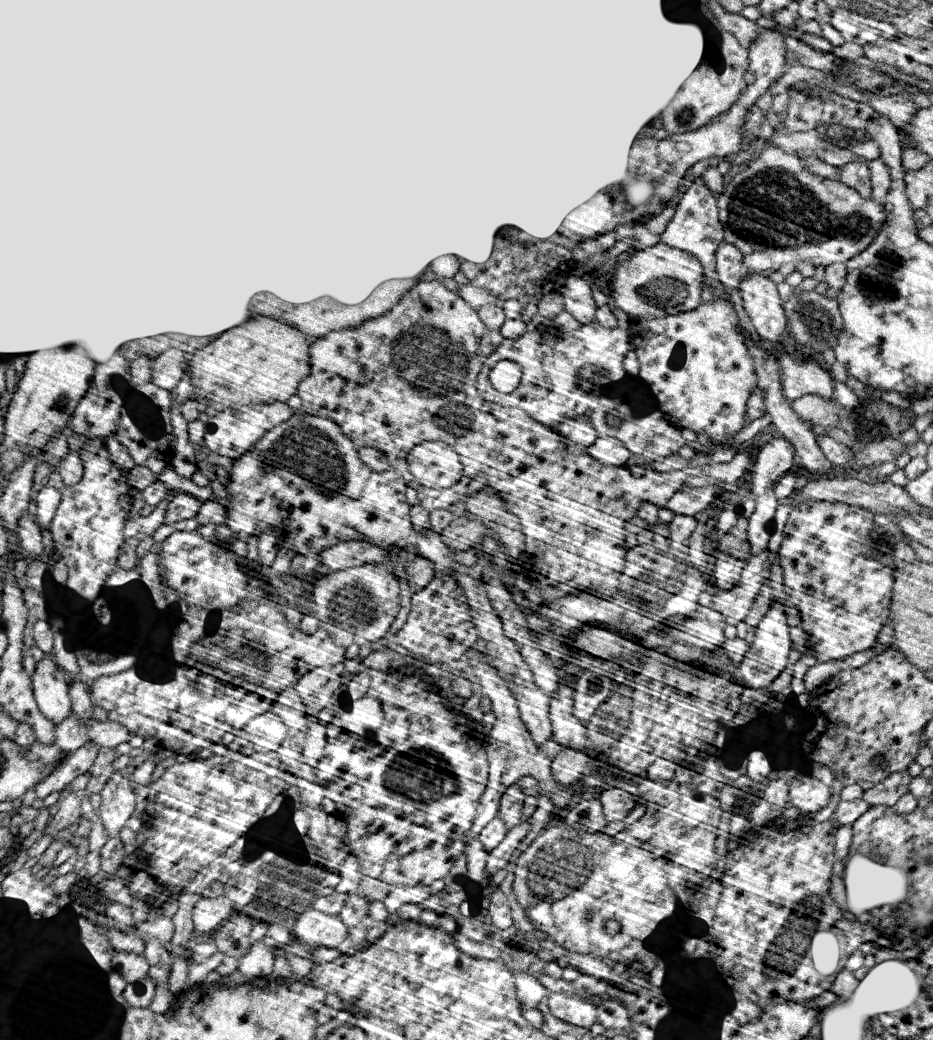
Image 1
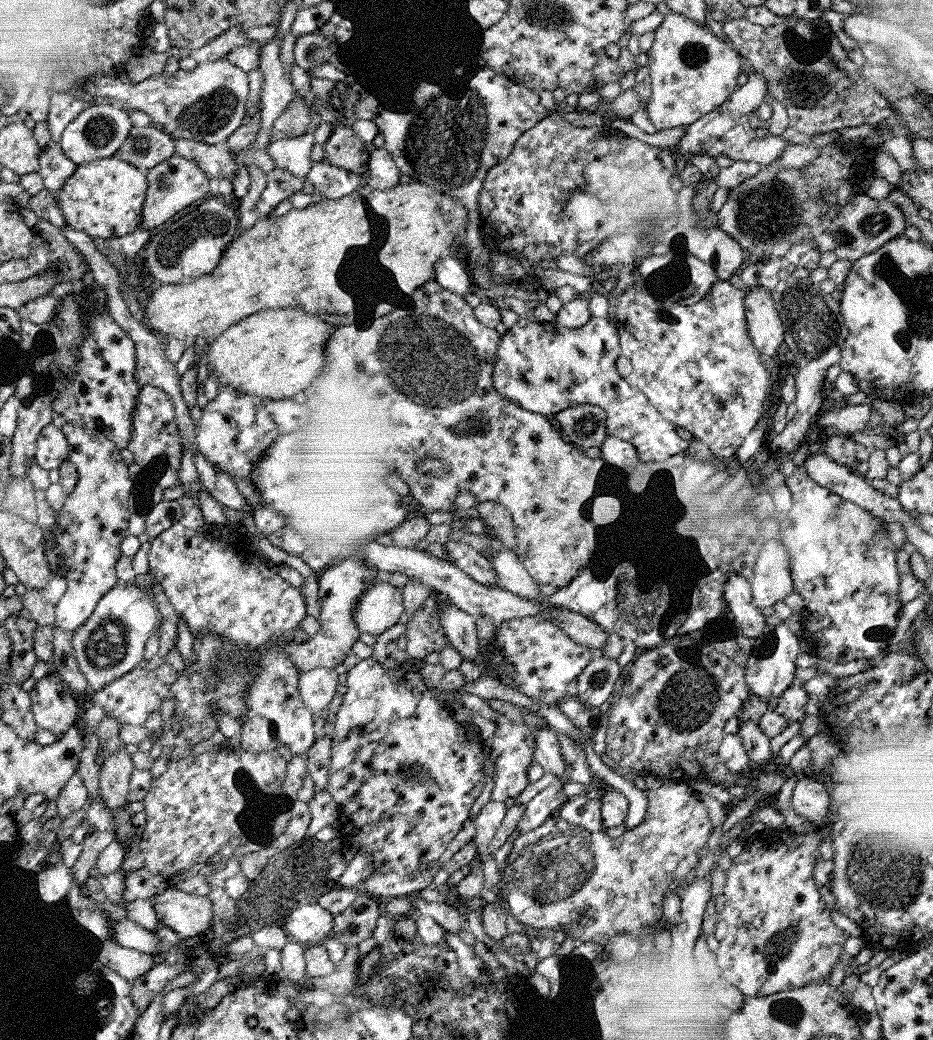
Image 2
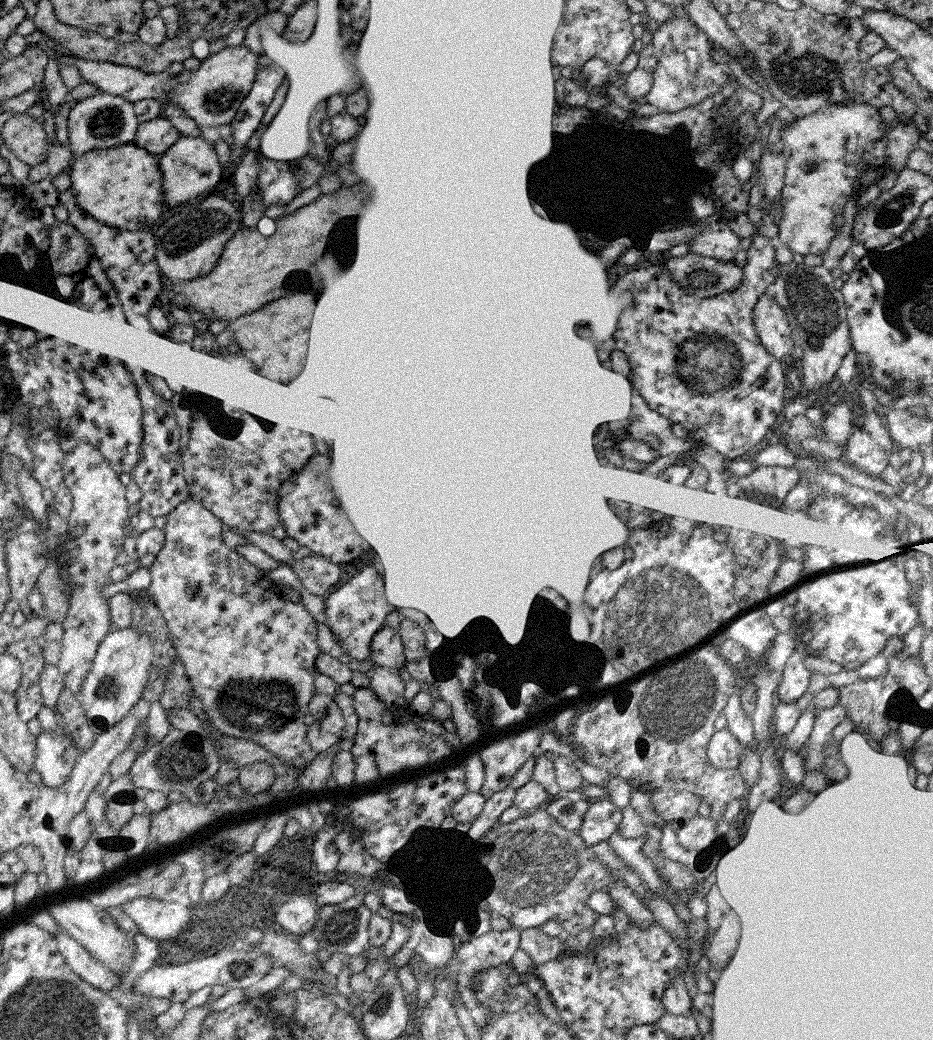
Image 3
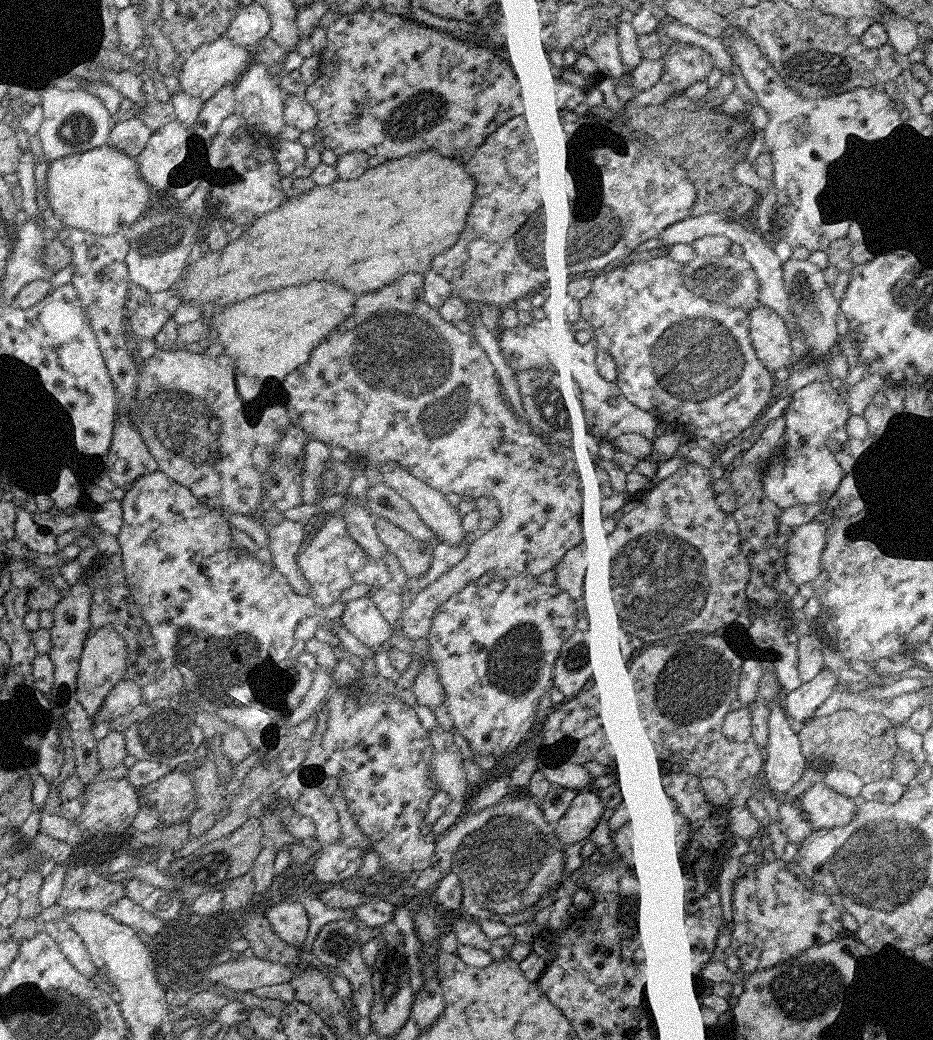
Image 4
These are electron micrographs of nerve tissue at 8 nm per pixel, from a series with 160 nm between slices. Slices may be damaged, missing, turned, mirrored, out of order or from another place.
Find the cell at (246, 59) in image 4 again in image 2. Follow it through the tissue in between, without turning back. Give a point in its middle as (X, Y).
(209, 105)

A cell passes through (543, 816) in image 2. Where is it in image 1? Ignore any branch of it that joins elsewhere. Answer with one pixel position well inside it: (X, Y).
(496, 860)

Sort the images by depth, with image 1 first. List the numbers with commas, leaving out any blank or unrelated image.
1, 2, 3, 4

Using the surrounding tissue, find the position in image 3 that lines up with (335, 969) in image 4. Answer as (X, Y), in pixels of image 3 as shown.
(336, 957)

